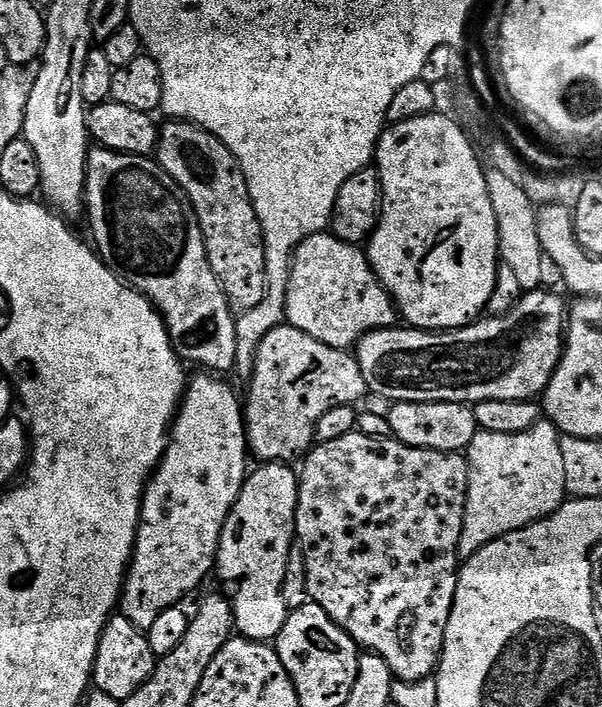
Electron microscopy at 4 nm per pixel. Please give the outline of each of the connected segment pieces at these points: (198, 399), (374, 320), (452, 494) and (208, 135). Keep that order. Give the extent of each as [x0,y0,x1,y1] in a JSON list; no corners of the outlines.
[[122,374,250,633],[286,231,398,349],[296,430,472,682],[162,122,270,310]]

